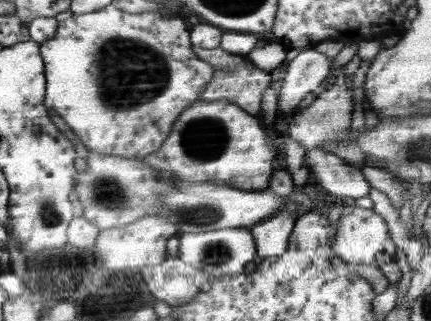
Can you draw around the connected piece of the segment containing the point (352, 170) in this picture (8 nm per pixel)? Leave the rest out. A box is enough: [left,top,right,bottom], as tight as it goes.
[306,147,371,199]

